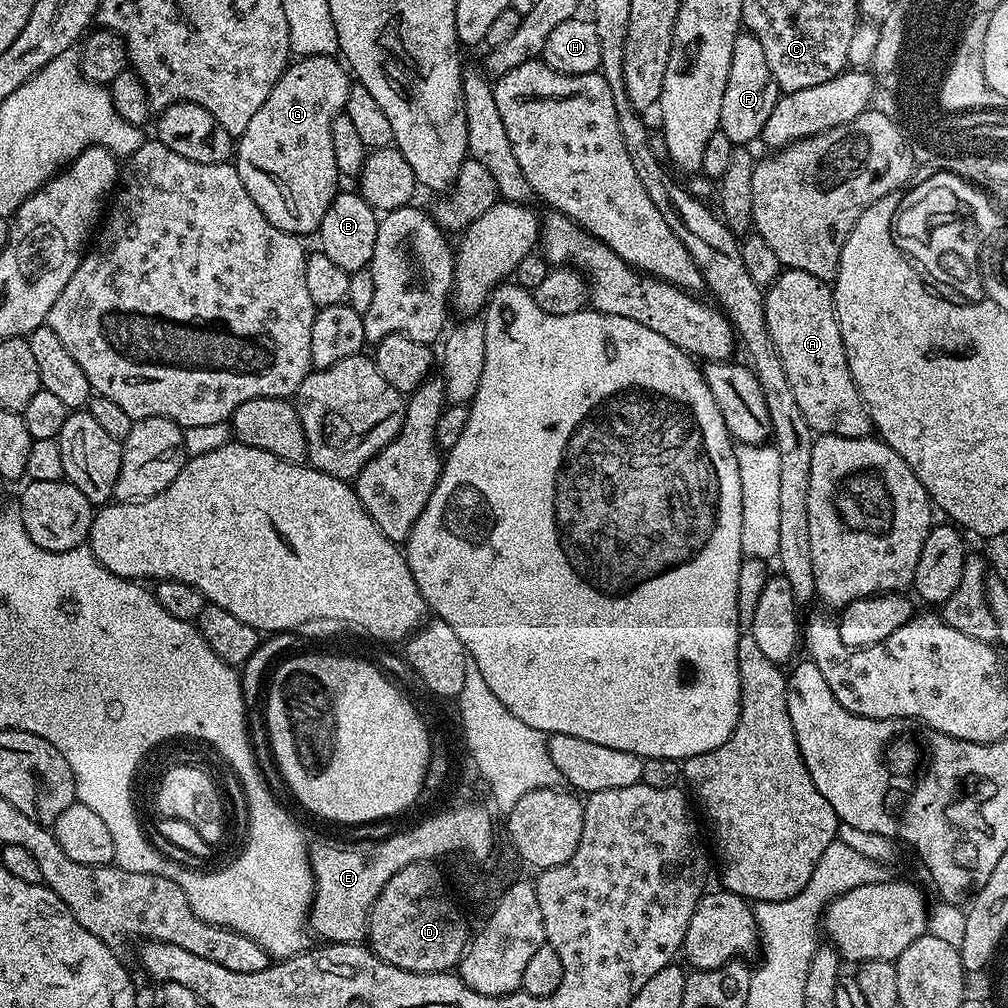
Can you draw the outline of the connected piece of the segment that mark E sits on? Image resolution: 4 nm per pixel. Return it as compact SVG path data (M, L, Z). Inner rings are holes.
M464 808L464 812L451 812L447 815L432 814L429 820L408 828L405 832L396 832L389 840L360 840L355 844L352 840L320 840L313 843L308 850L308 861L312 867L314 891L312 894L312 911L310 928L324 942L333 944L358 944L368 935L368 911L374 906L378 894L382 894L382 886L398 874L398 870L410 866L424 856L440 858L441 852L450 850L467 850L476 852L476 856L484 856L488 852L488 816L484 812L476 812L476 808Z

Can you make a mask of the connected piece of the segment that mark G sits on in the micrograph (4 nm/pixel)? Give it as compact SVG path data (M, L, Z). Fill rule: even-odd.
M336 56L293 59L278 82L274 82L274 90L270 90L266 102L262 102L262 107L254 113L254 118L250 118L244 133L235 141L234 166L238 170L238 178L242 178L242 186L246 186L246 194L254 198L258 210L262 210L278 230L286 230L301 238L307 237L307 232L319 233L322 218L326 218L326 210L330 210L342 183L338 162L334 162L330 126L334 118L343 113L351 89L349 73Z

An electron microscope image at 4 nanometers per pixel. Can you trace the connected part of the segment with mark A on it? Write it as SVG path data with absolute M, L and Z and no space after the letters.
M790 268L781 271L779 278L768 285L764 293L764 305L766 306L766 326L770 330L770 338L774 338L778 358L782 358L782 367L785 368L786 378L790 381L790 391L794 393L794 398L798 401L806 422L810 422L813 433L846 438L872 436L874 432L872 419L864 400L860 397L858 386L850 374L846 346L842 342L836 317L834 292L829 281L814 278L814 274L806 274L806 270Z

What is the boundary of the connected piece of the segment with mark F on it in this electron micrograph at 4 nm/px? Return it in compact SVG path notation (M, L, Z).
M741 34L734 42L734 54L730 57L730 78L726 78L726 94L722 97L722 118L719 131L730 138L733 146L748 146L760 140L760 131L766 126L766 118L774 111L782 93L778 82L774 82L774 74L770 74L770 65L766 62L766 53L762 50L762 42L750 34Z

